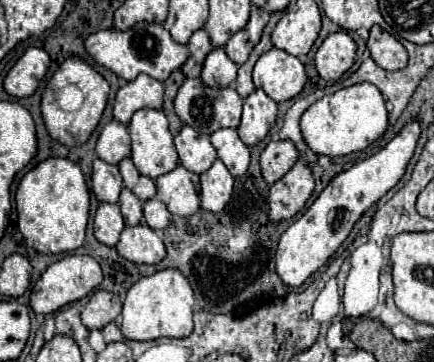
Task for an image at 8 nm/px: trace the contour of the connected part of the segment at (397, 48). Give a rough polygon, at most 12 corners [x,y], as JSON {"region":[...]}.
{"region":[[379,25],[367,47],[385,71],[407,65],[405,47]]}

